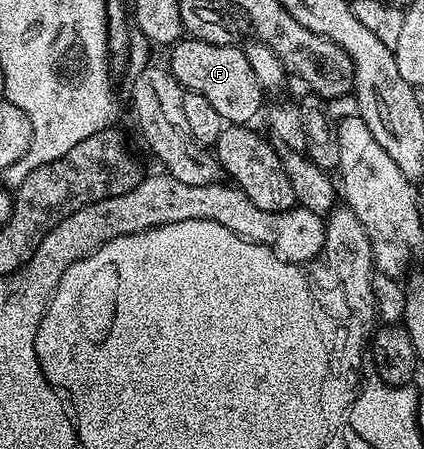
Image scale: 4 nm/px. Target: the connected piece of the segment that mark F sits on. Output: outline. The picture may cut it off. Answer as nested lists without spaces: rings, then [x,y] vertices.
[[[187,36],[170,47],[169,54],[171,75],[178,80],[184,91],[203,96],[213,108],[213,112],[222,116],[224,123],[250,123],[250,118],[257,117],[259,109],[264,109],[263,86],[253,74],[245,50],[238,45],[209,44]]]

